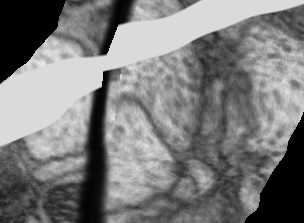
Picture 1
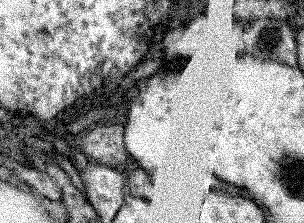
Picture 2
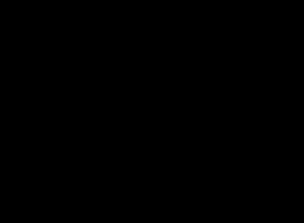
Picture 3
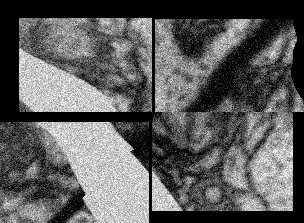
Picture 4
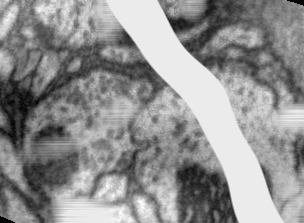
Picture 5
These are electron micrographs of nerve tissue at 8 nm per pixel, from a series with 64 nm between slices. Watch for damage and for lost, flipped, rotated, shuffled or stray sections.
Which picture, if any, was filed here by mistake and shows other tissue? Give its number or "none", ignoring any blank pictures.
none

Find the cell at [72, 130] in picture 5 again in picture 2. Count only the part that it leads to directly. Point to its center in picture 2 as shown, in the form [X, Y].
[106, 144]

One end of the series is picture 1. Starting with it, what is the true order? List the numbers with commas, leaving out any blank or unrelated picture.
1, 5, 4, 2

